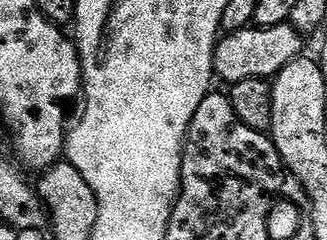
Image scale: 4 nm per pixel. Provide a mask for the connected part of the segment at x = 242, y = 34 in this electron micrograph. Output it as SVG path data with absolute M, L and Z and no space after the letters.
M290 22L272 27L245 27L241 31L224 34L215 45L215 75L223 78L227 85L250 79L270 80L278 75L289 61L304 54L304 36L291 28Z

